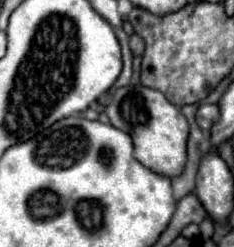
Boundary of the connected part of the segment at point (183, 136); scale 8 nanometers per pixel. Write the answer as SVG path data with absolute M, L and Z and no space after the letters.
M141 85L121 87L113 93L111 103L107 105L107 115L111 125L129 133L135 145L135 157L141 165L157 175L165 175L169 179L183 173L187 163L187 137L189 137L189 123L179 107L169 103L161 91Z

